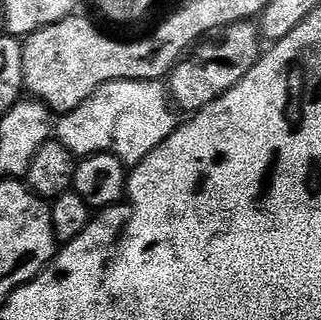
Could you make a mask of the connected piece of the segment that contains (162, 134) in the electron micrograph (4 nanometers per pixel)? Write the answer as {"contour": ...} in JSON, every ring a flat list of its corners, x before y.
{"contour":[[162,81,107,82,89,100,58,119,57,141,80,159,91,154,115,154,124,166,133,168,177,129,174,113,168,87]]}

